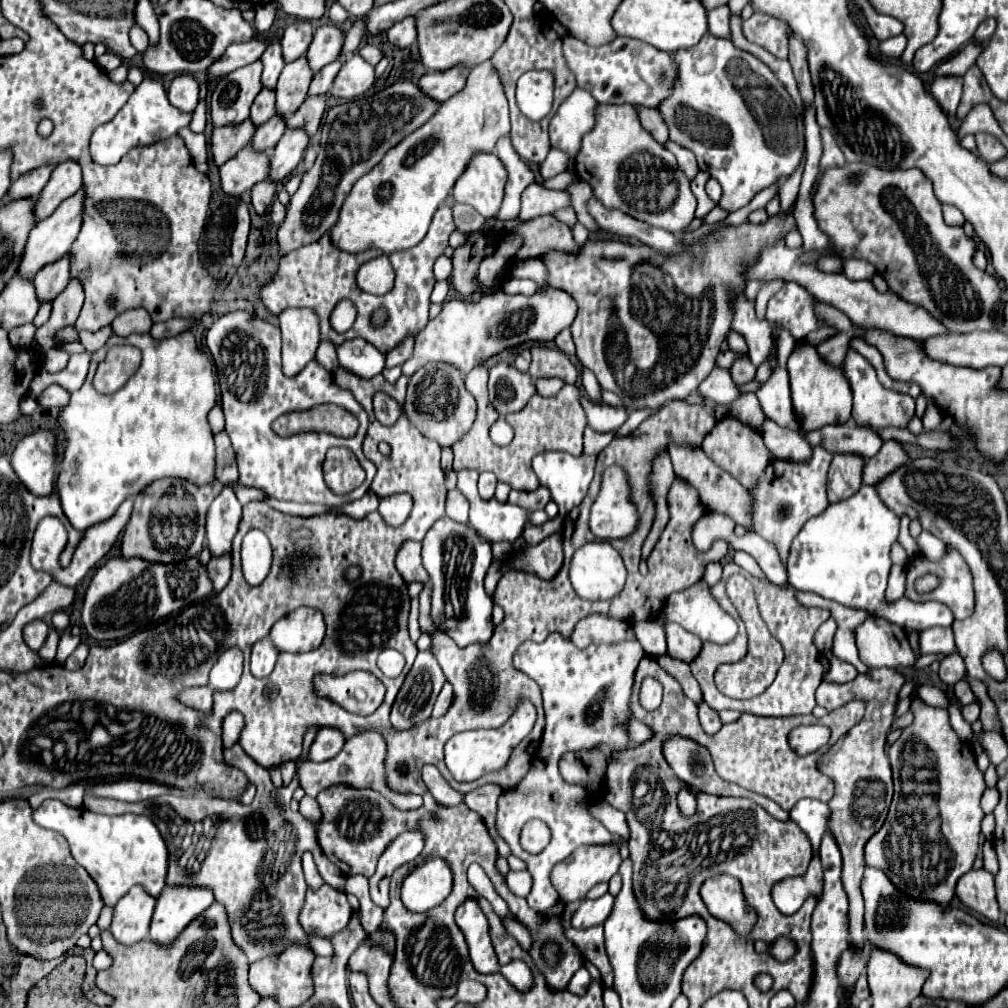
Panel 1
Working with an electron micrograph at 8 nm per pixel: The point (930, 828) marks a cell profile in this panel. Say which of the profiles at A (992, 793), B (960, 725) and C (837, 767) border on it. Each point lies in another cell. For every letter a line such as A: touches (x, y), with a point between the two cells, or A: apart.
A: touches (980, 800)
B: touches (955, 730)
C: touches (888, 808)

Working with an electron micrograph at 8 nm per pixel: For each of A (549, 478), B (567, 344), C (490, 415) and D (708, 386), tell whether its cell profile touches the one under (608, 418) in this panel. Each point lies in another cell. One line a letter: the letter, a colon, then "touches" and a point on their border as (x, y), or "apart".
A: apart
B: apart
C: touches (584, 410)
D: apart

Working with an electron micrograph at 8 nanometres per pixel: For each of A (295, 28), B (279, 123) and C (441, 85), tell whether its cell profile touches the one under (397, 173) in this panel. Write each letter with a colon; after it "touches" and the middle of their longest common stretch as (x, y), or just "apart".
A: apart
B: apart
C: touches (460, 90)

